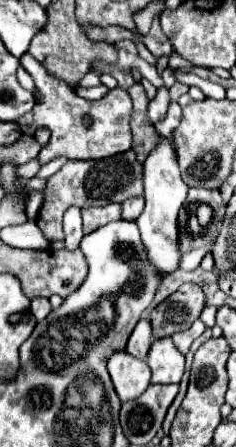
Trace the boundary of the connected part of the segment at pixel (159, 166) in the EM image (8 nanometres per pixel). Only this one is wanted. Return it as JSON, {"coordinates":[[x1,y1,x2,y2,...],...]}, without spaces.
{"coordinates":[[161,137,159,145,151,151,151,155,147,157,145,165,145,209,141,213,141,217,137,219,139,231,141,231,141,239,145,245,145,255,147,261,155,267,155,271,159,271,161,277,171,275,175,269,179,269,179,223,177,223,177,215,181,205,187,199,187,191,189,187,183,183,177,161,173,157,173,149,169,145,169,141,165,137]]}

